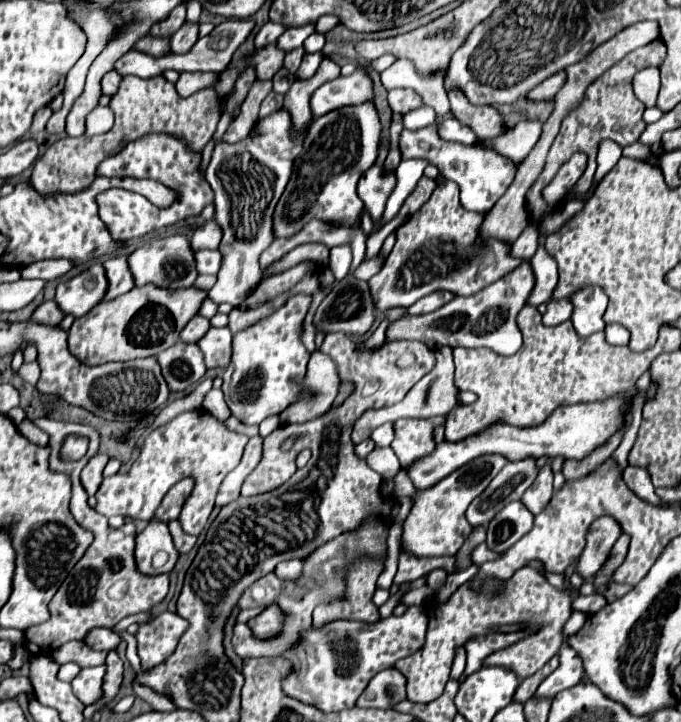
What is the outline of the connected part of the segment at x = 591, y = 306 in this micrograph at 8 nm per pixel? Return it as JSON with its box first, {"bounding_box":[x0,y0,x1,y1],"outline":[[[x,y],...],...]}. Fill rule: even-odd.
{"bounding_box":[571,287,607,337],"outline":[[[589,287],[571,295],[573,303],[573,325],[579,337],[589,337],[605,329],[603,313],[607,307],[607,295],[599,287]]]}

